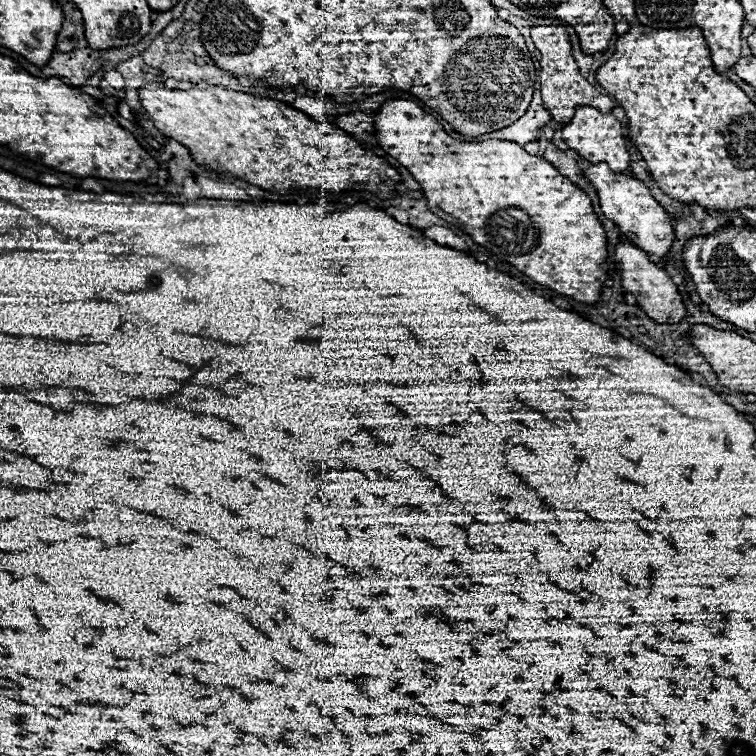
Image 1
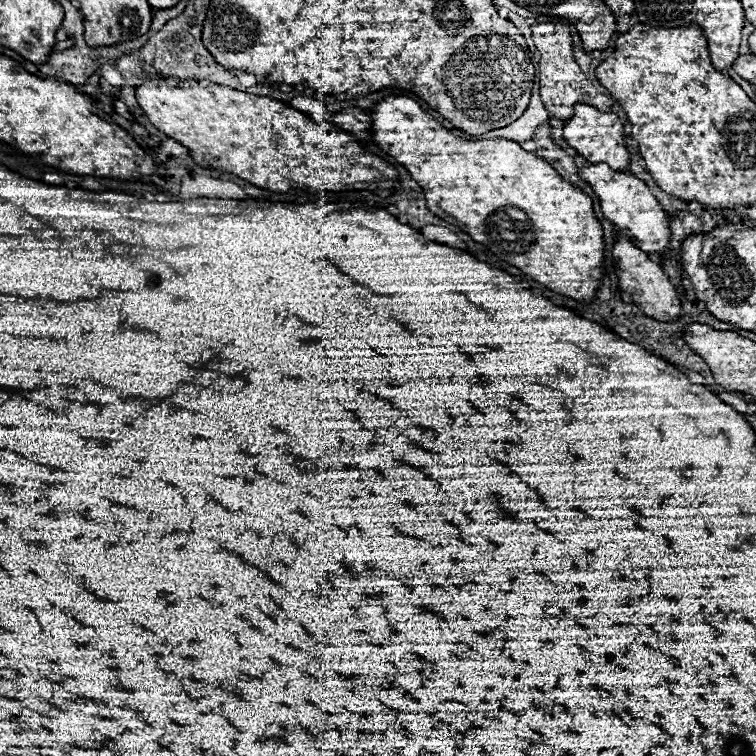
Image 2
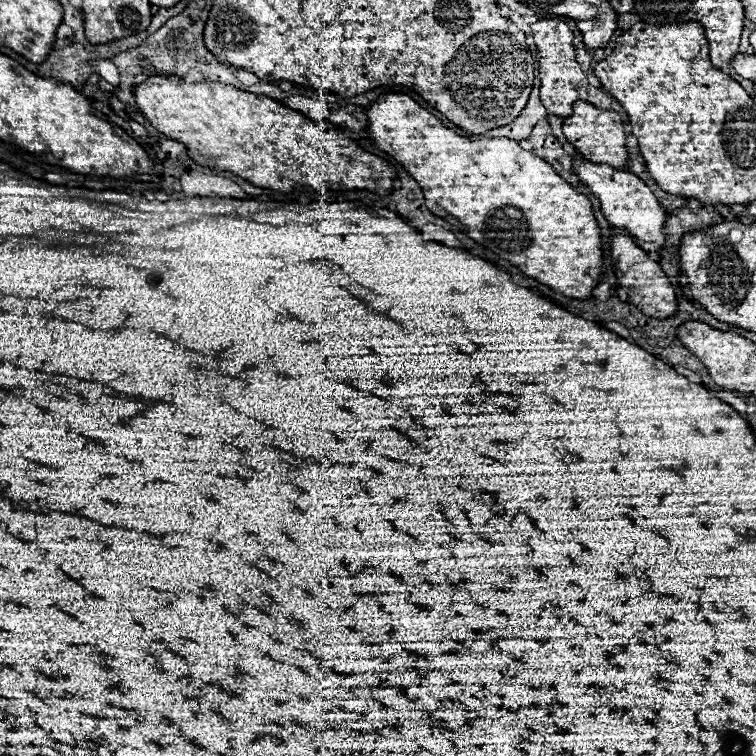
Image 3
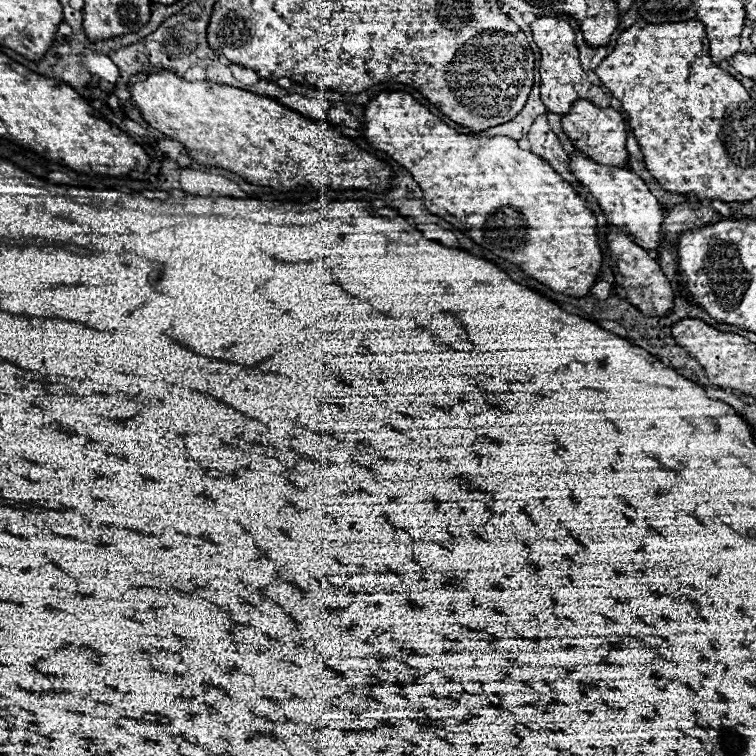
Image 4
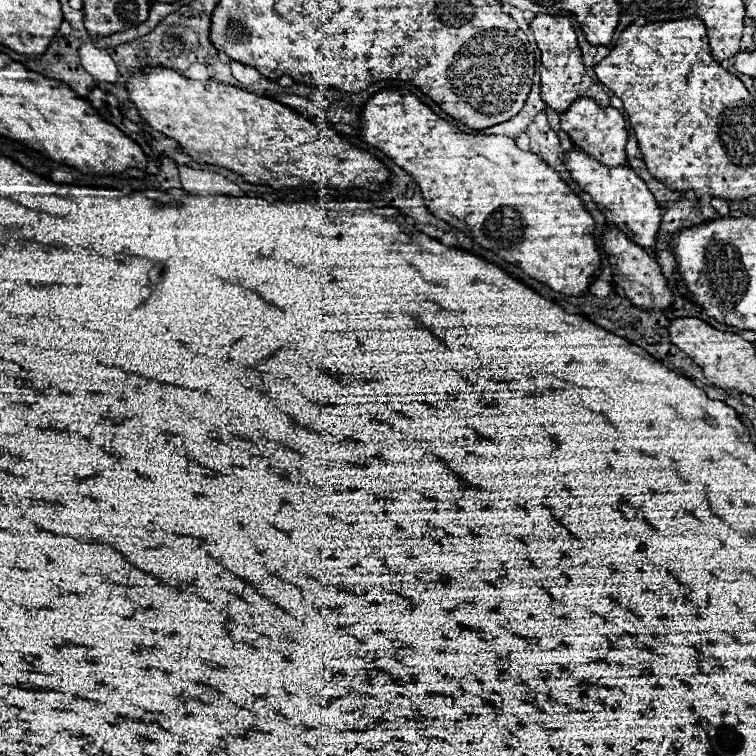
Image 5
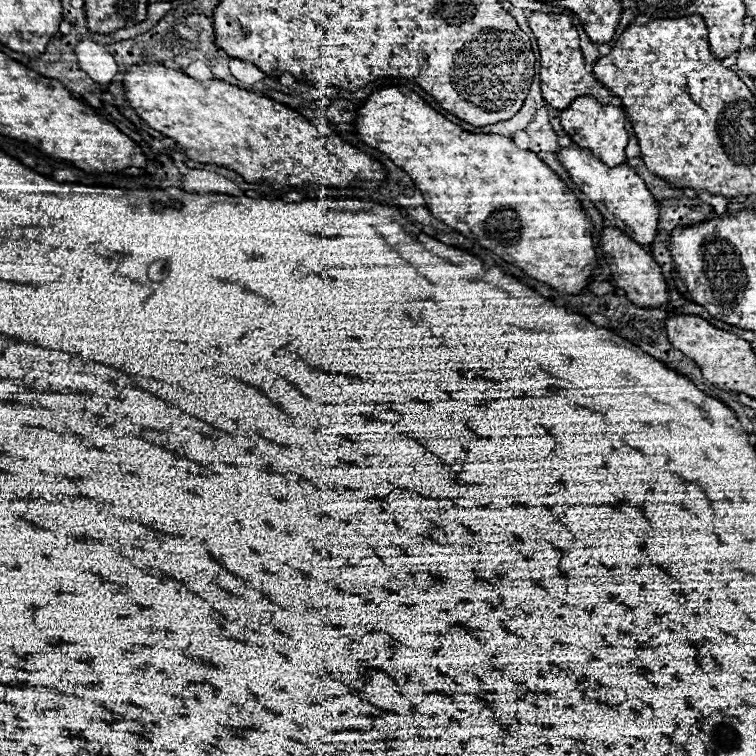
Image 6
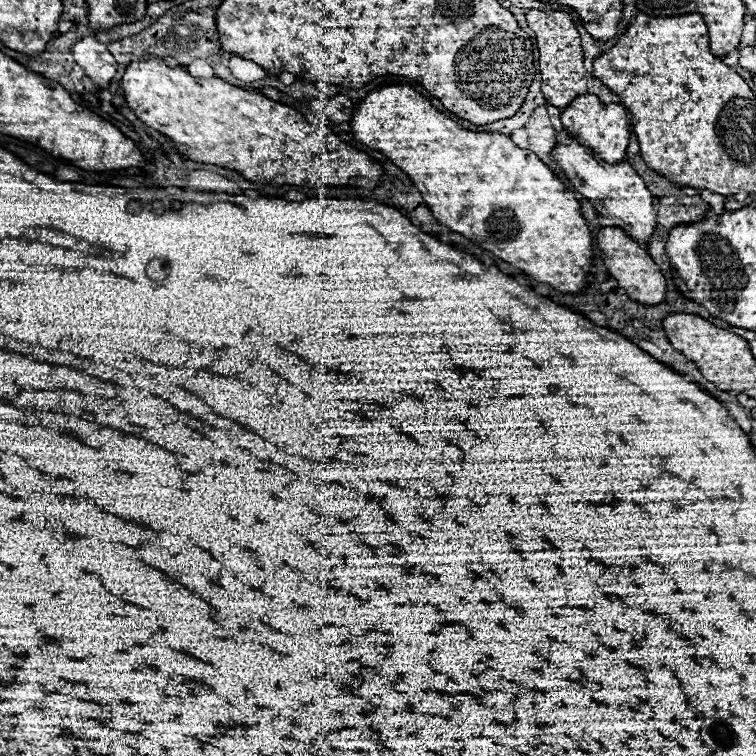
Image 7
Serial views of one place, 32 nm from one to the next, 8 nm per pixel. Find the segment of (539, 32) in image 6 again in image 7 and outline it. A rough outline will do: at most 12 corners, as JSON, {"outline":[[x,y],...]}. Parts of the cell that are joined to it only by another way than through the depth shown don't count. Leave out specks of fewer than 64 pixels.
{"outline":[[526,12],[540,50],[548,104],[612,92],[582,64],[582,46],[568,12]]}

